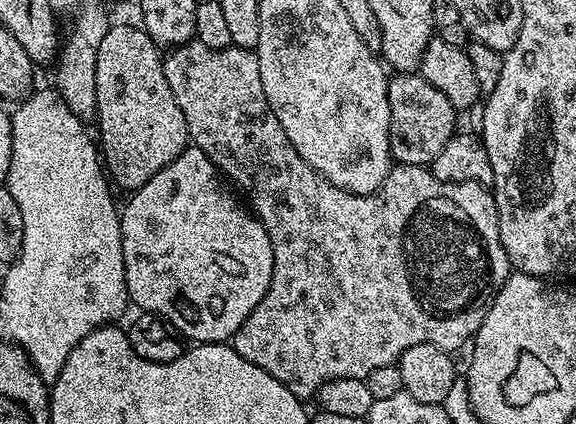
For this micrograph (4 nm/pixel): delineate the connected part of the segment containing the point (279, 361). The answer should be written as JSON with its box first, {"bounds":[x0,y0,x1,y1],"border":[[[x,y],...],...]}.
{"bounds":[163,41,511,400],"border":[[[197,41],[186,42],[183,46],[174,47],[163,59],[165,80],[169,80],[169,88],[173,88],[173,96],[185,116],[185,124],[190,141],[217,167],[219,173],[226,176],[236,187],[247,193],[246,201],[271,241],[273,248],[273,276],[261,304],[249,312],[249,316],[237,328],[233,345],[237,356],[245,356],[249,364],[257,364],[273,380],[281,380],[293,396],[301,400],[314,399],[319,389],[329,380],[345,380],[346,378],[367,379],[373,368],[385,368],[398,363],[405,348],[413,348],[413,344],[433,344],[448,352],[456,352],[463,345],[474,339],[481,328],[497,292],[505,284],[511,273],[511,261],[507,258],[505,248],[499,235],[499,217],[495,195],[490,189],[476,182],[446,182],[437,180],[426,166],[392,165],[385,180],[371,194],[351,194],[347,190],[337,188],[329,180],[325,180],[313,167],[305,164],[301,156],[297,156],[297,148],[289,144],[289,136],[285,136],[285,128],[273,116],[273,108],[269,108],[269,100],[265,100],[265,88],[261,88],[261,72],[259,58],[254,50],[243,50],[239,46],[230,46],[224,50],[205,48],[205,44]]]}

